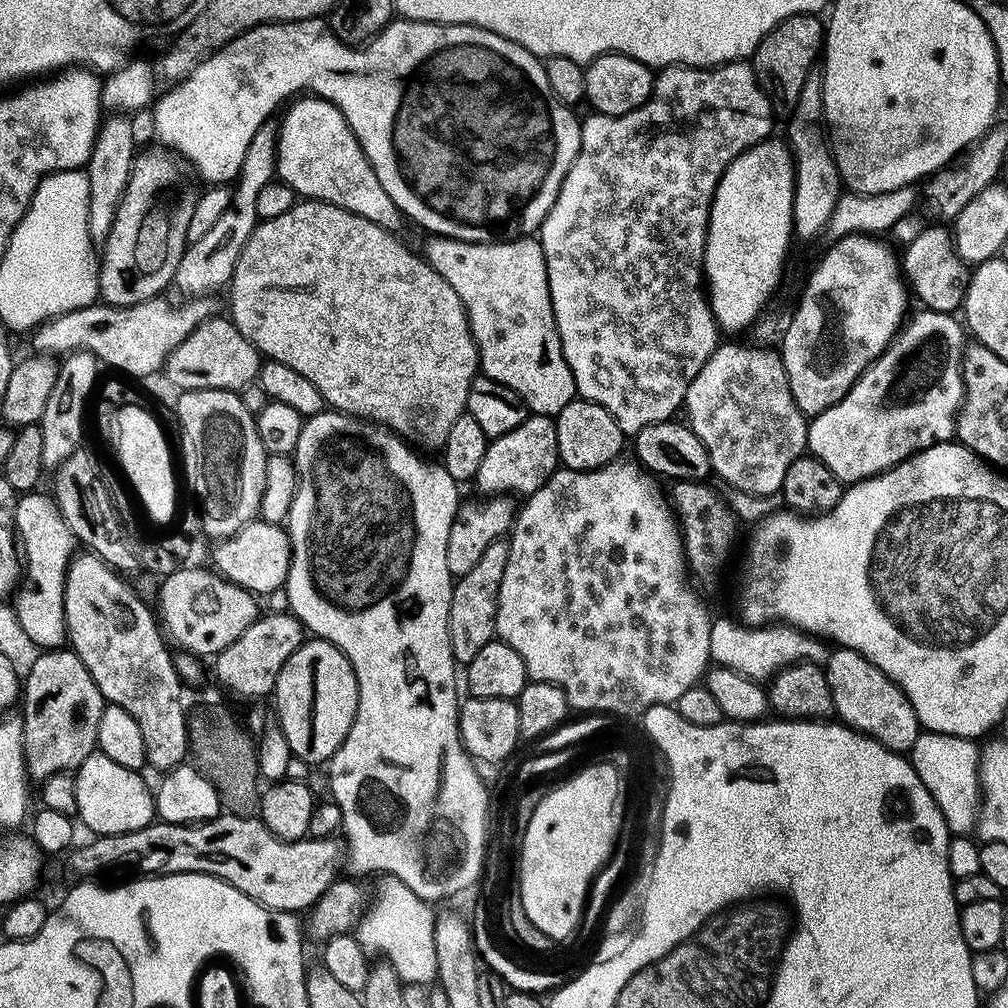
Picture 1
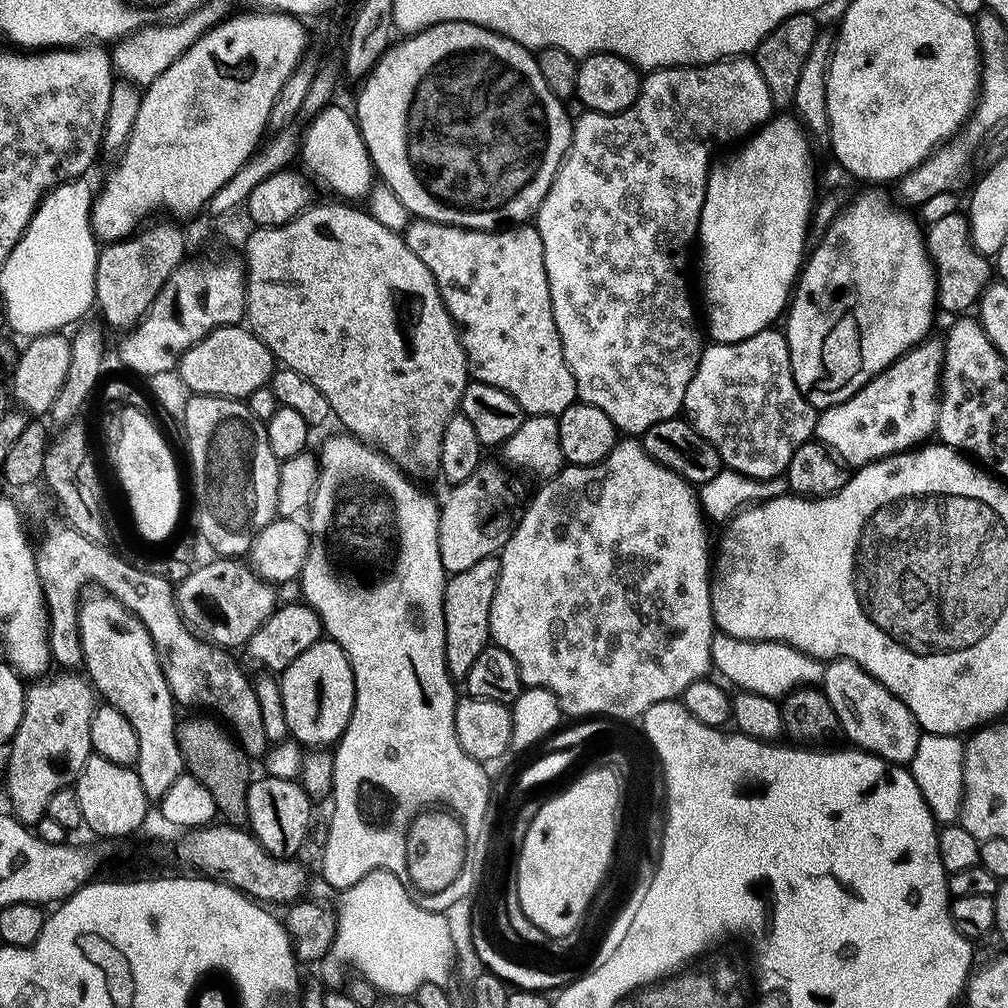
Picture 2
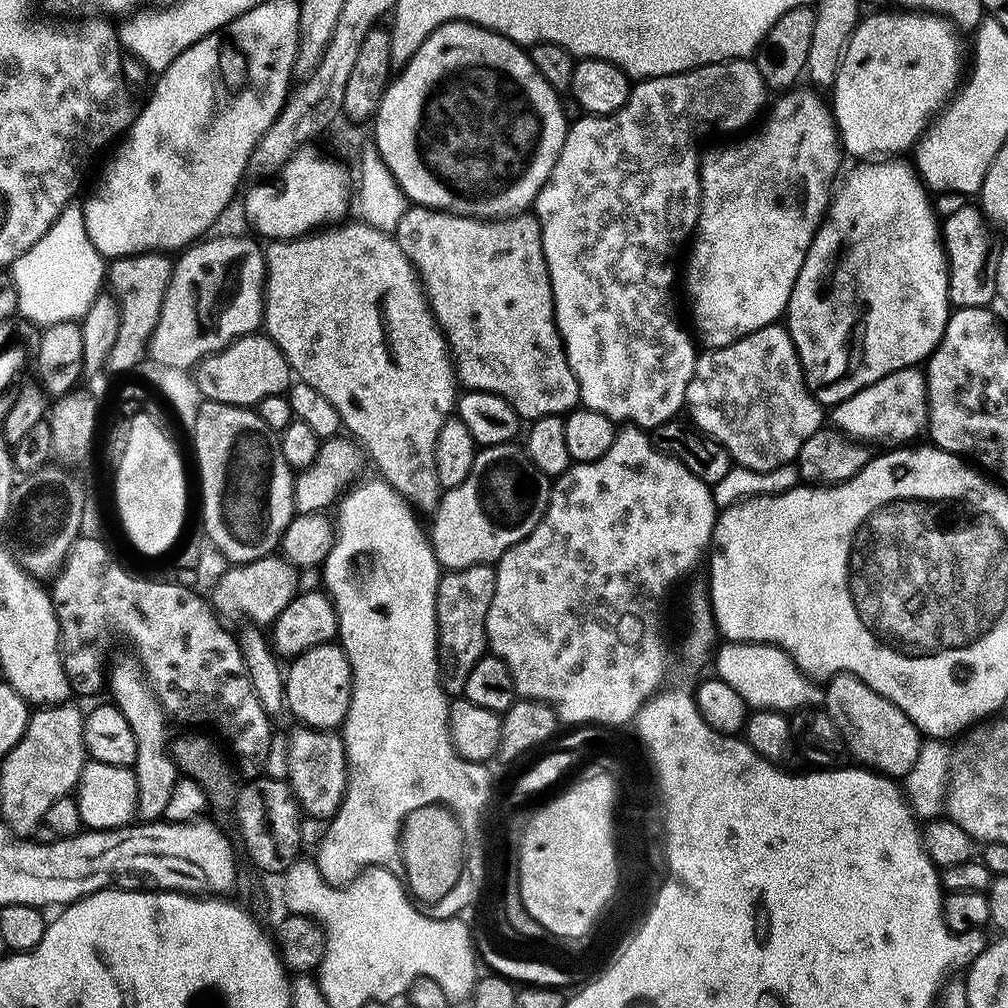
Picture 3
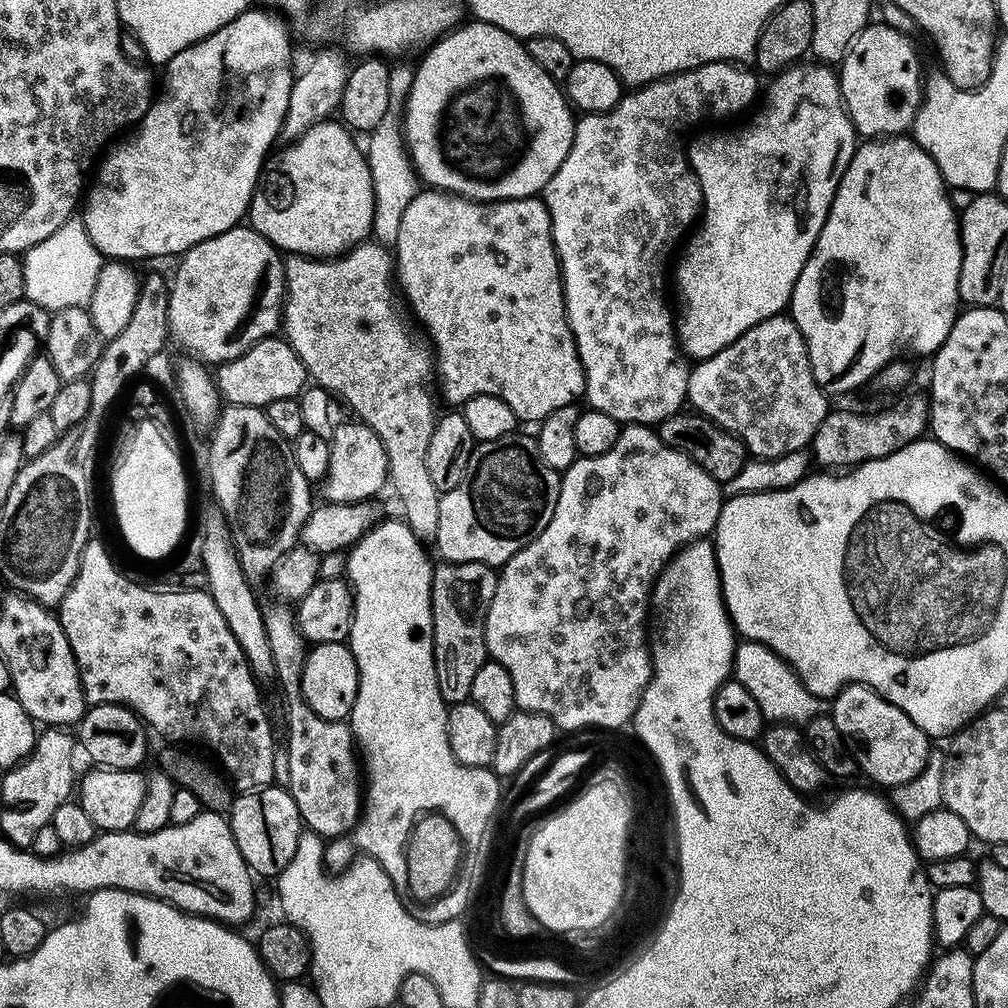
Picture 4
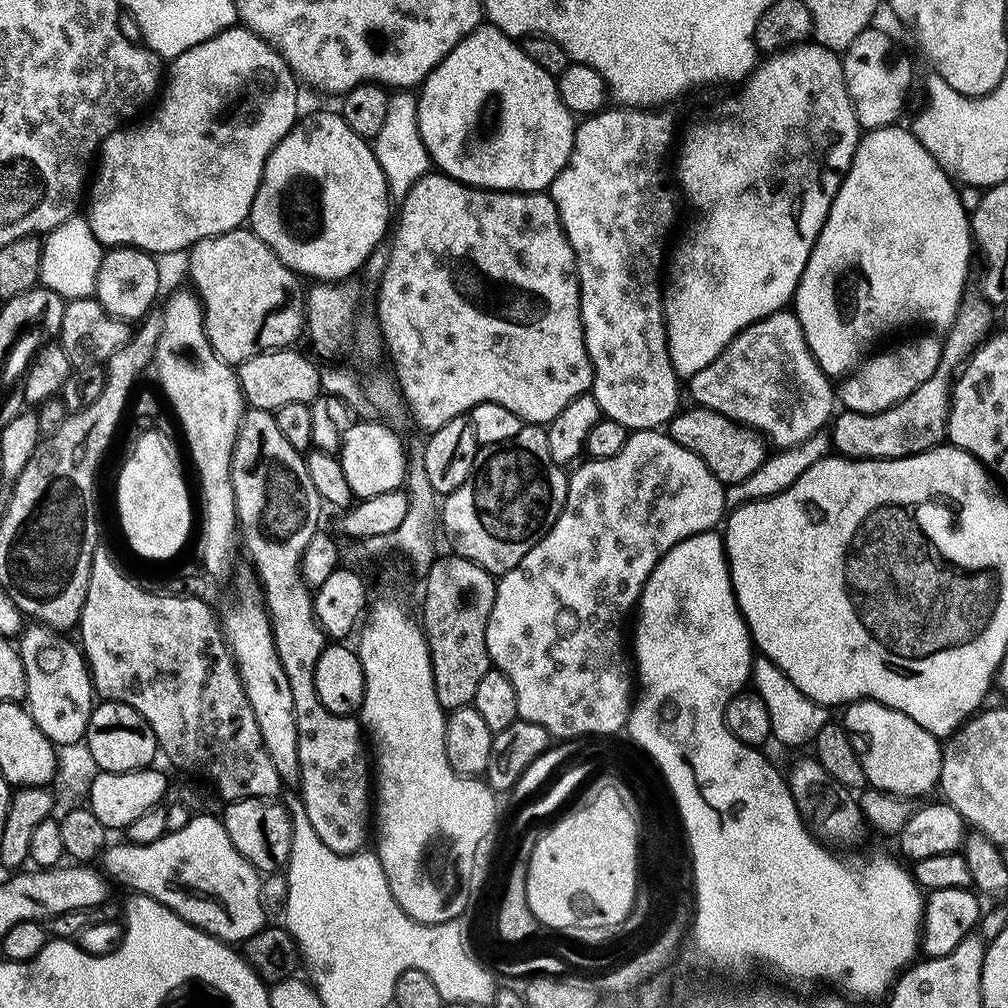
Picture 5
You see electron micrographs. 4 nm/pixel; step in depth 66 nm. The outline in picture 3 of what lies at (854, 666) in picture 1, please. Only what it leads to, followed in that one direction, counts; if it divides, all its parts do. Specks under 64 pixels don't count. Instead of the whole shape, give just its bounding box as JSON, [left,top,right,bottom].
[822,672,922,778]

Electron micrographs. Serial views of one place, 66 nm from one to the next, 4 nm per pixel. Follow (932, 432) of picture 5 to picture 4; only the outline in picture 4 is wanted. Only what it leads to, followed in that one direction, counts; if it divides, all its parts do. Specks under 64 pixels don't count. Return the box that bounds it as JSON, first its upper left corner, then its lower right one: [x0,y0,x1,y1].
[810,395,929,470]

